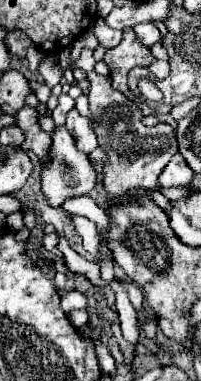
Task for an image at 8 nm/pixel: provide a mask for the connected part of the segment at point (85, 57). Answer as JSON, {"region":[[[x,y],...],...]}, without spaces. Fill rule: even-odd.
{"region":[[[84,47],[82,49],[82,53],[80,53],[80,57],[78,57],[78,61],[76,61],[76,67],[80,67],[80,69],[84,69],[84,71],[90,71],[90,69],[94,69],[94,57],[92,57],[92,49],[88,49],[88,47]]]}

